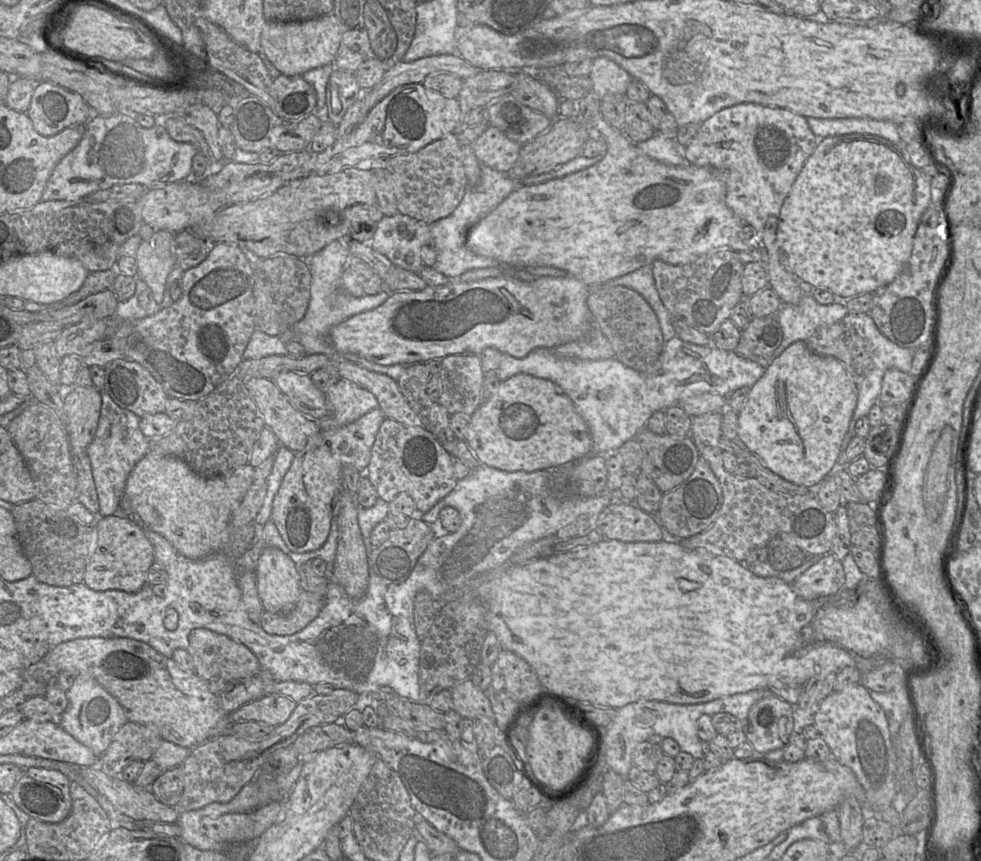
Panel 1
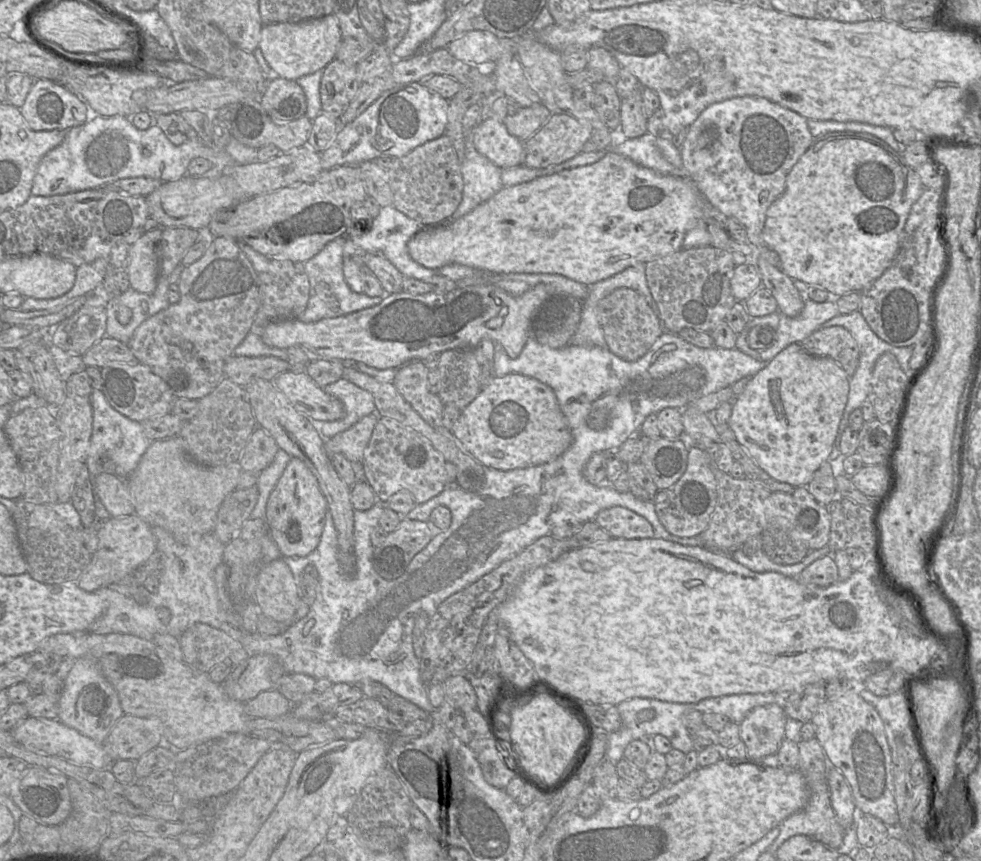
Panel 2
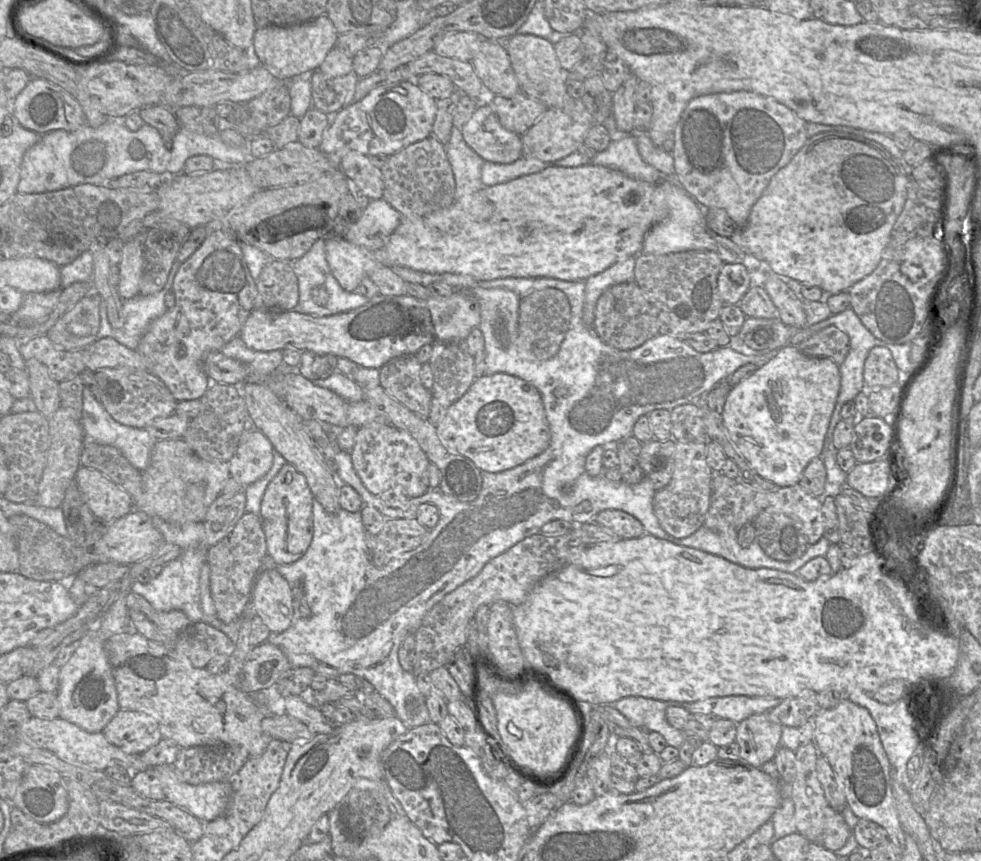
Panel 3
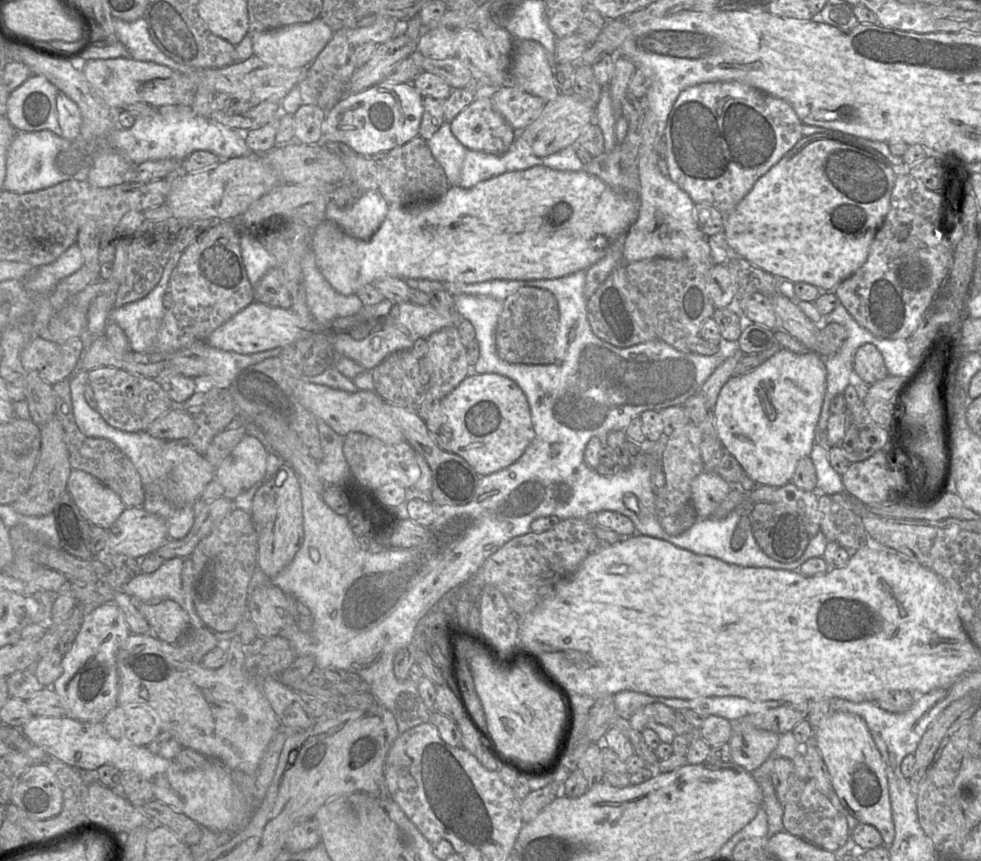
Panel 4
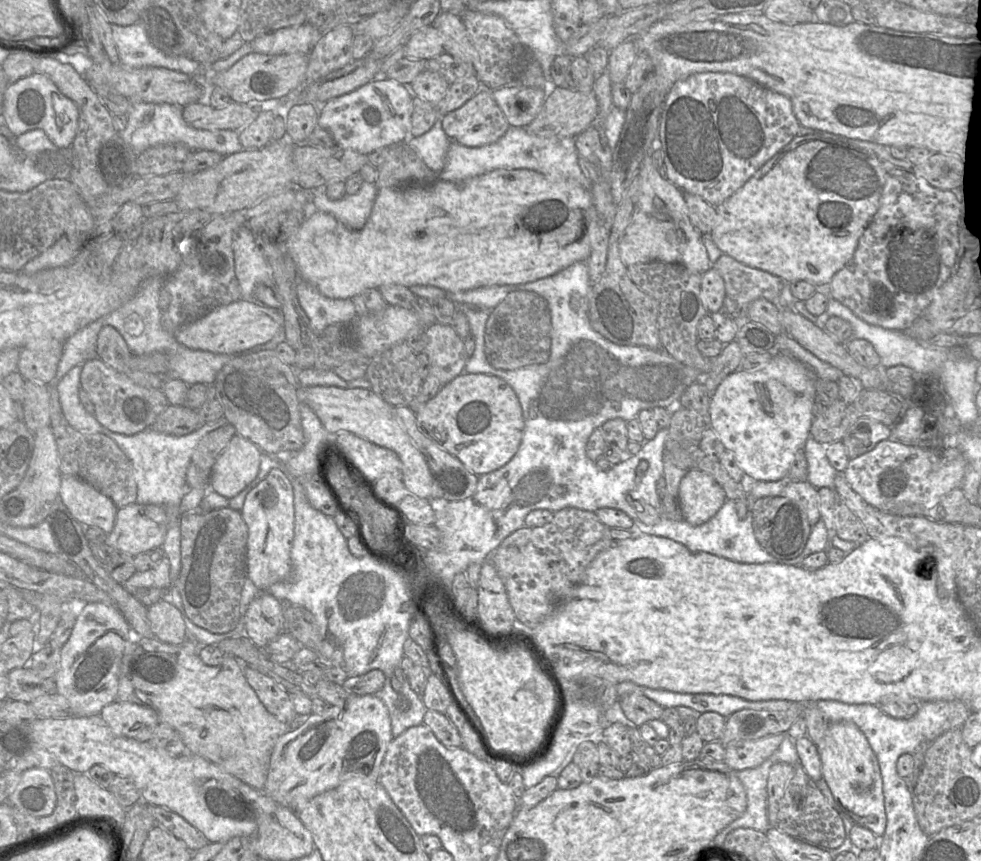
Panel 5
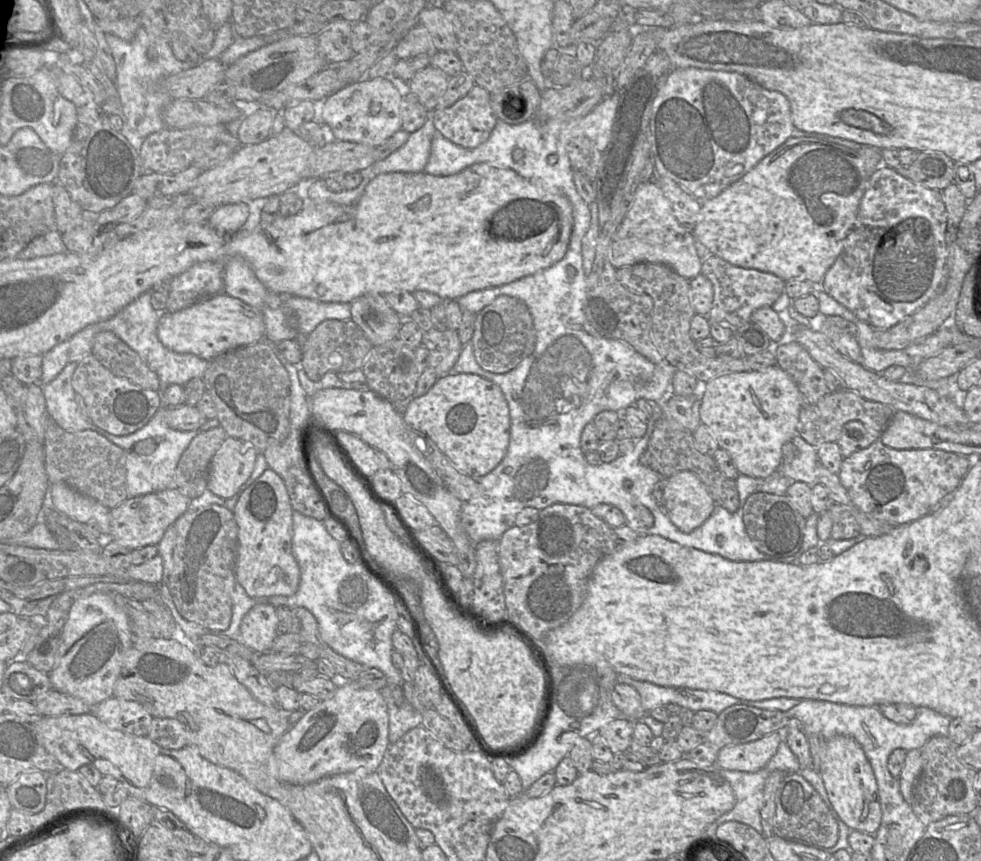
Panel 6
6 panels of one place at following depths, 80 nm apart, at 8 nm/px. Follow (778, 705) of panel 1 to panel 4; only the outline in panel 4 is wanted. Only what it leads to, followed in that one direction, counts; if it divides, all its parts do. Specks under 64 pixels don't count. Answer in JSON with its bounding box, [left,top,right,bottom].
[728,722,780,772]

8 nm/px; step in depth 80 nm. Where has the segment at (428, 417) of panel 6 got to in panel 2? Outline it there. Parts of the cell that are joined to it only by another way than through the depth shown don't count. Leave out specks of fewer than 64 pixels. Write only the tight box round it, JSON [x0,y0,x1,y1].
[451,373,572,470]

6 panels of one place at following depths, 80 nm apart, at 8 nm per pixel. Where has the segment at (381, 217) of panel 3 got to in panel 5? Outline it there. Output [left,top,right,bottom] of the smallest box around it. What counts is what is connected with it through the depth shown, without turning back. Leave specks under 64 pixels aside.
[311,181,377,231]

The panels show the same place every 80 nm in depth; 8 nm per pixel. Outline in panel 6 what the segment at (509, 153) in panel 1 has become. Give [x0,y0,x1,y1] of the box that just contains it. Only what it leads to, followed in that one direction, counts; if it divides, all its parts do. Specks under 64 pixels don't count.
[430,85,498,149]

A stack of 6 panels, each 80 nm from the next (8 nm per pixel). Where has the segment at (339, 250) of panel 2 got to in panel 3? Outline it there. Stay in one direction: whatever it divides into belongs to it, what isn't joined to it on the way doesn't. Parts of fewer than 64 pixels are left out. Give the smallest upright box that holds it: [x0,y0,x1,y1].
[292,239,369,317]

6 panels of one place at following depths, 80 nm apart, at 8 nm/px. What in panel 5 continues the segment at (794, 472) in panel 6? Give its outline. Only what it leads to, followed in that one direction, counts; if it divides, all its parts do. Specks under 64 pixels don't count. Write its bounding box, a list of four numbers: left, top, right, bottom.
[802,437,838,489]

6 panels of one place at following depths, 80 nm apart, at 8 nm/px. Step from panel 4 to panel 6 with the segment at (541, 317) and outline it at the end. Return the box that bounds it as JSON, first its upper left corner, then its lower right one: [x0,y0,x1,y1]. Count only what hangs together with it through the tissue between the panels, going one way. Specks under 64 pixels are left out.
[470,295,536,374]

